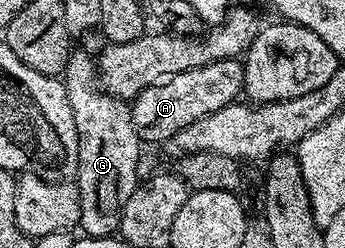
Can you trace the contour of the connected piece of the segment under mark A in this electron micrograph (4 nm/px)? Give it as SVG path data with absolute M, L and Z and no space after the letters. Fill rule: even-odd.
M239 59L219 60L201 68L179 72L161 80L159 84L151 84L146 90L142 90L136 95L136 99L130 104L132 121L136 131L140 133L141 141L160 140L160 142L167 142L174 134L178 134L178 130L190 126L190 122L214 114L226 107L227 104L233 103L241 95L243 87L244 66Z

